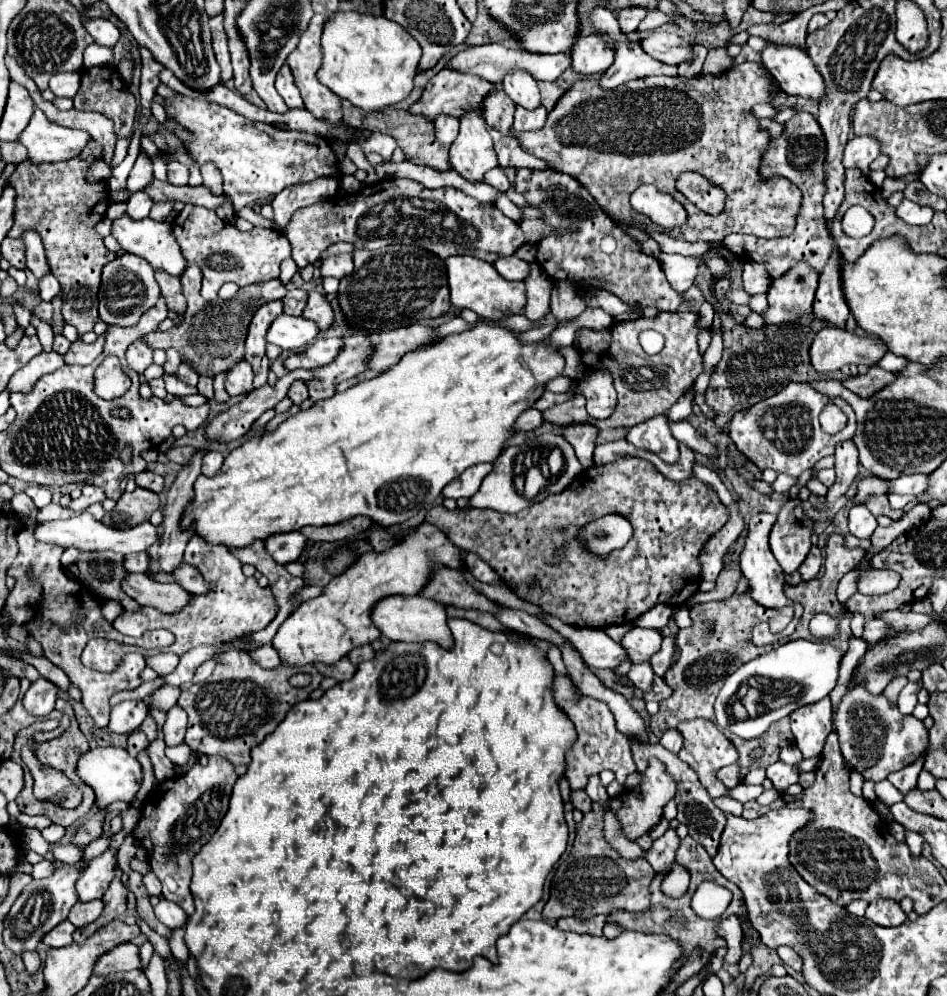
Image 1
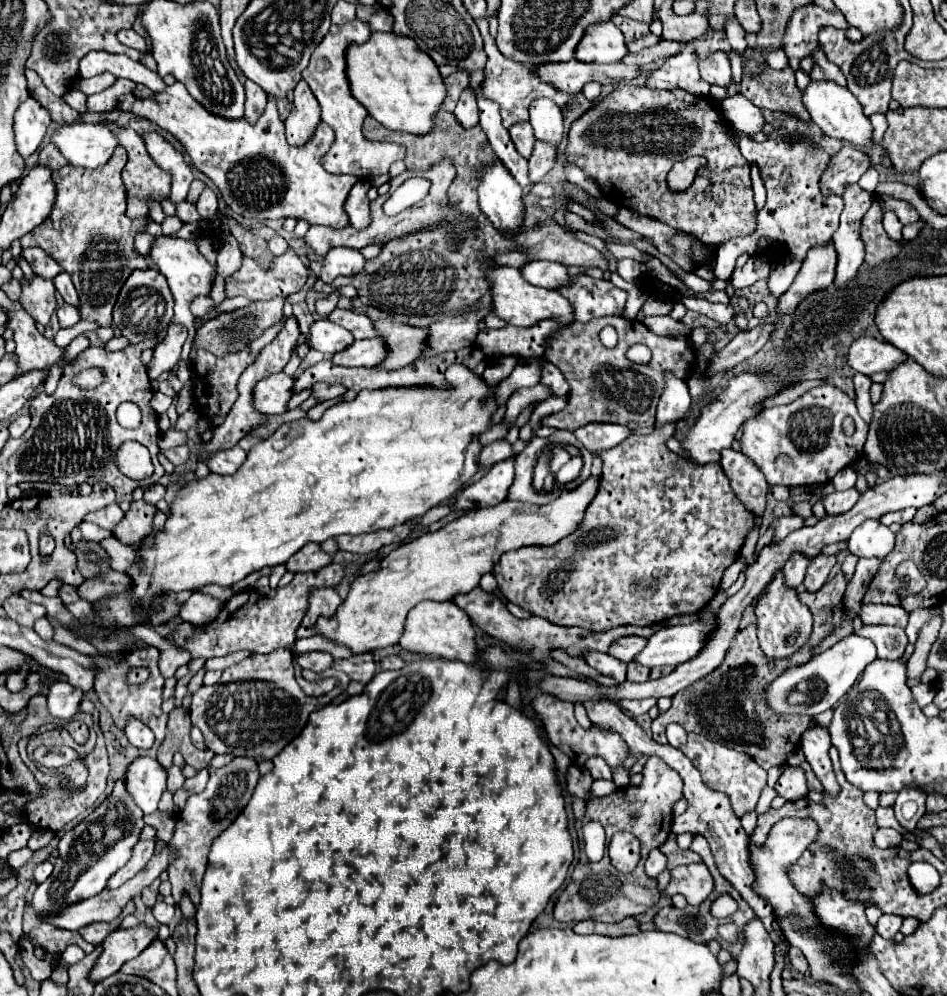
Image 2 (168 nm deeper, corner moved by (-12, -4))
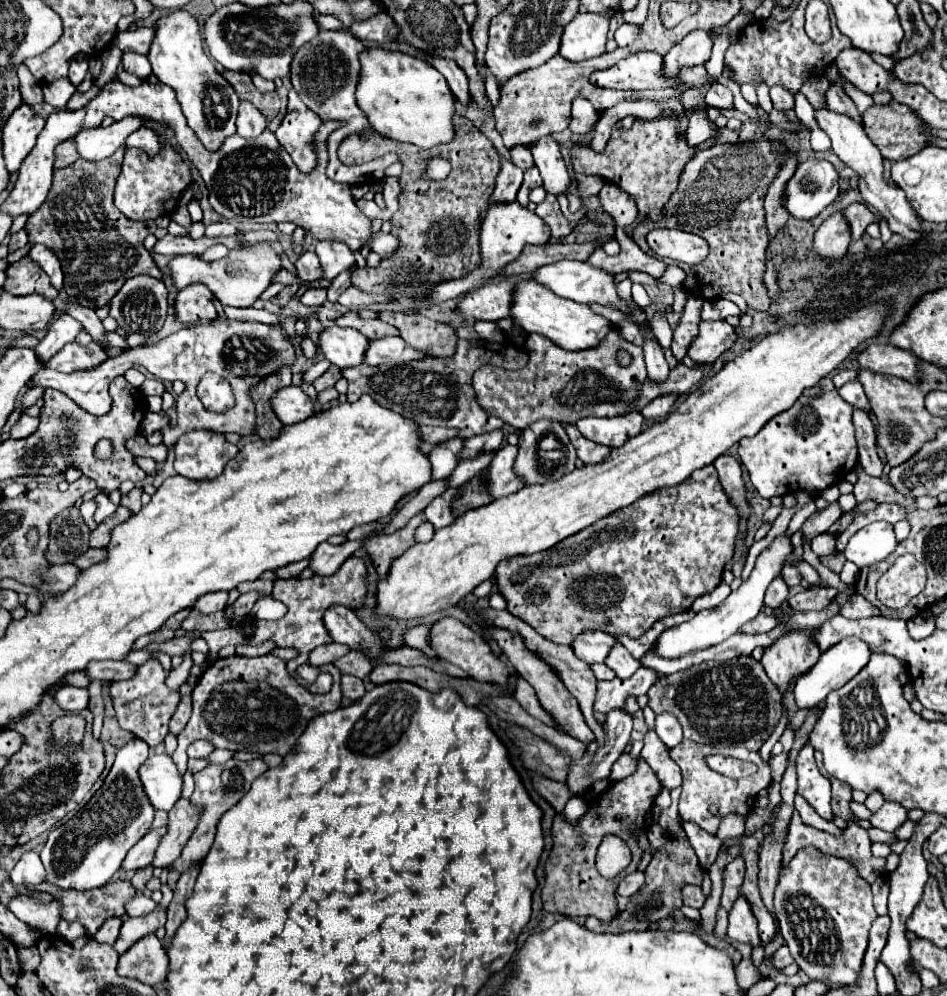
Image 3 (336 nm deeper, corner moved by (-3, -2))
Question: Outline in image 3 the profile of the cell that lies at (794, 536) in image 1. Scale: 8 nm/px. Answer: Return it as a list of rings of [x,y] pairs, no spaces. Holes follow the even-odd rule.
[[[777,577],[777,579],[769,585],[769,589],[767,589],[767,593],[765,593],[765,607],[777,609],[785,599],[787,599],[787,585],[785,585],[783,577]]]

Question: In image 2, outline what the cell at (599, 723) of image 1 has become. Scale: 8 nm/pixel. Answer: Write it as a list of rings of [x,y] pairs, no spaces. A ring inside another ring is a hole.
[[[542,693],[542,695],[538,695],[538,697],[532,699],[532,707],[540,715],[540,719],[542,719],[544,727],[546,727],[546,733],[550,737],[550,741],[562,753],[566,753],[572,759],[572,763],[578,763],[580,767],[584,767],[584,763],[590,757],[602,757],[608,763],[610,769],[616,769],[616,767],[620,767],[630,757],[630,749],[626,747],[626,741],[616,731],[598,729],[594,723],[592,723],[590,729],[580,727],[580,723],[574,719],[574,703],[562,701],[556,695]]]

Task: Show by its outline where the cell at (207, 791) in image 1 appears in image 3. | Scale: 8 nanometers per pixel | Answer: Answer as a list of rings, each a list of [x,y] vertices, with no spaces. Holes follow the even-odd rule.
[[[231,759],[223,765],[209,765],[205,767],[203,771],[195,773],[195,793],[191,795],[191,801],[193,805],[203,805],[205,811],[199,819],[199,825],[193,833],[193,837],[187,841],[187,845],[183,847],[183,853],[179,855],[179,859],[169,865],[169,869],[177,869],[179,873],[185,873],[187,869],[191,869],[197,861],[203,861],[205,855],[209,853],[211,845],[213,845],[213,839],[215,839],[215,831],[217,831],[217,825],[223,817],[223,813],[227,809],[231,809],[251,787],[251,783],[263,775],[267,771],[267,765],[265,761],[261,759],[253,759],[253,761],[239,761],[239,759]]]

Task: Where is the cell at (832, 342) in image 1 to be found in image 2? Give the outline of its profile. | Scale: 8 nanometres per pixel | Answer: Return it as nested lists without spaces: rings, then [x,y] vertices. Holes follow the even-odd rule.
[[[858,337],[848,347],[846,359],[854,371],[872,375],[878,371],[892,371],[908,357],[888,341],[878,341],[874,337]]]

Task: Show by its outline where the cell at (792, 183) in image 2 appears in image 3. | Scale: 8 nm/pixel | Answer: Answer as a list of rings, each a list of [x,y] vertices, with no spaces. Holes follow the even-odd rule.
[[[697,111],[697,113],[687,113],[689,117],[689,131],[687,131],[687,139],[691,145],[701,145],[703,141],[713,139],[715,131],[711,129],[711,121],[707,119],[705,111]]]

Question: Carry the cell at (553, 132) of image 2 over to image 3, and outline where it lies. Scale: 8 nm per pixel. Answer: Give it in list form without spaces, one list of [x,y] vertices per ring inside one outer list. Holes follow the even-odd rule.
[[[541,137],[537,141],[537,145],[531,149],[531,153],[533,153],[535,165],[543,177],[545,191],[555,197],[567,195],[567,189],[571,185],[571,175],[567,171],[559,145],[553,141],[553,137]]]

